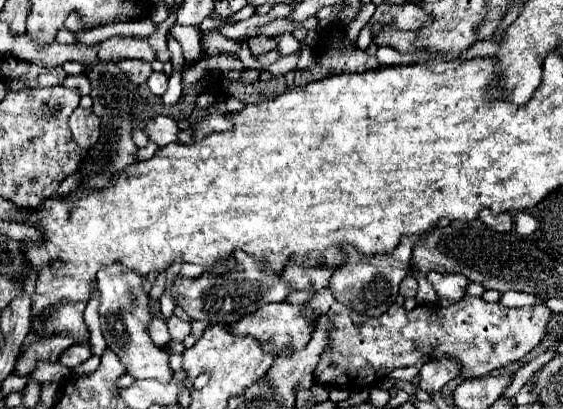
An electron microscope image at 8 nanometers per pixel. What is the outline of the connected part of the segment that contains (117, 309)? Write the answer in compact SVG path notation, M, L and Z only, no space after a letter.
M109 264L97 274L97 288L101 292L101 330L107 340L107 348L119 356L127 374L133 378L153 378L167 382L173 376L173 370L169 368L169 354L155 346L151 336L147 336L147 324L153 316L149 312L149 296L141 288L141 282L141 276L123 268L121 264Z

